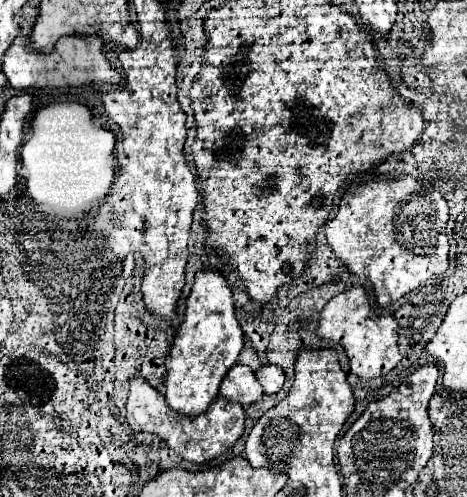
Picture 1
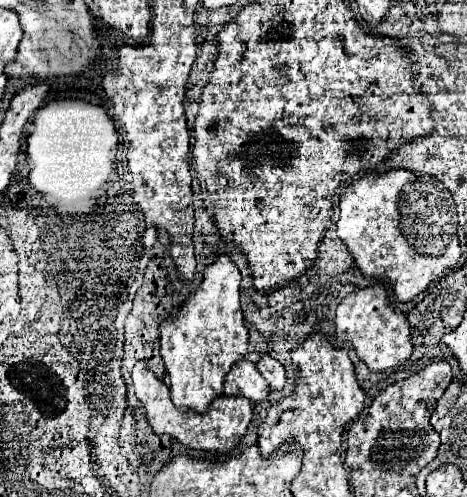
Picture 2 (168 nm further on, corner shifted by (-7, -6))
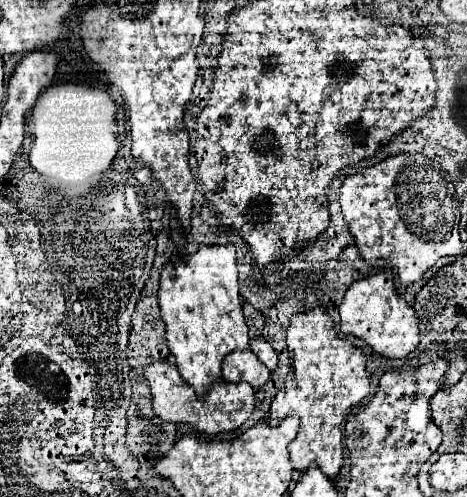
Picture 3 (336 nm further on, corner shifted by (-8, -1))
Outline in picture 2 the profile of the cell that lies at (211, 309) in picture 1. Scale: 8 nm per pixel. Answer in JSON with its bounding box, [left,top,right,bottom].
[161,256,249,414]

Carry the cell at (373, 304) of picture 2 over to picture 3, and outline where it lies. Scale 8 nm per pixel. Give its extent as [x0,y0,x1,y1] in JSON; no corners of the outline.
[340,269,420,359]

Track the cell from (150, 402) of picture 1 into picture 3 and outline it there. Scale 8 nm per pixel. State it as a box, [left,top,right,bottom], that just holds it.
[144,359,254,433]

